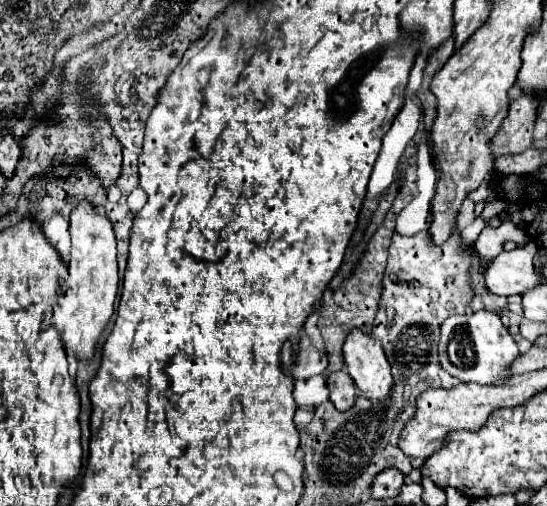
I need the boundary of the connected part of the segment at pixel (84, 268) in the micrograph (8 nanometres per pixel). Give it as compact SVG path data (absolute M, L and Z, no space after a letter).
M81 202L71 212L71 262L67 276L67 292L53 314L53 326L63 338L67 356L79 362L87 362L95 356L95 346L113 316L113 302L119 286L117 276L117 246L111 222L107 216L93 212L93 206Z

